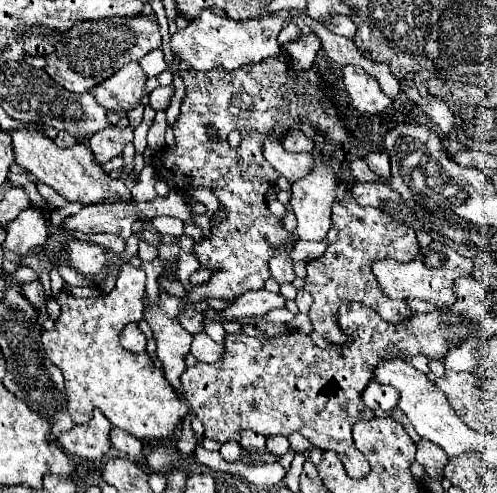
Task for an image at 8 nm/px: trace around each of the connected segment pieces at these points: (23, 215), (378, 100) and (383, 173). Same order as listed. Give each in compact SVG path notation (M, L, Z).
M27 207L7 225L7 237L3 249L11 249L23 255L43 245L47 239L49 239L49 229L43 211L35 207Z
M343 67L343 83L353 105L361 113L381 113L391 105L391 99L381 91L377 79L367 75L363 67Z
M375 151L375 153L369 153L367 157L365 157L365 161L367 161L367 165L371 167L371 171L375 171L385 183L389 181L389 155L387 153L383 153L383 151Z

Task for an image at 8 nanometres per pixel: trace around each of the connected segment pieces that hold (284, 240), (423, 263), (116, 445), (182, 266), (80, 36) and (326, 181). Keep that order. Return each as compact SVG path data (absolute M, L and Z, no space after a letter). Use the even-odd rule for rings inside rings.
M279 53L277 57L263 59L259 63L243 65L239 69L227 71L225 69L215 69L211 71L211 81L199 81L201 85L197 87L187 87L187 95L181 101L181 115L175 121L175 147L165 146L160 151L156 151L153 156L152 166L155 173L161 173L163 179L169 181L169 185L181 189L181 187L209 187L225 205L229 211L227 219L221 225L215 225L211 229L209 241L201 241L195 245L195 257L201 261L201 269L213 267L219 269L215 275L203 283L201 287L195 287L189 297L185 299L187 303L201 301L205 297L217 297L217 299L233 299L235 295L241 295L241 291L251 291L251 289L263 289L265 281L271 277L269 275L269 265L267 261L277 253L273 249L287 245L293 239L293 233L289 233L281 219L277 219L265 203L267 191L273 187L273 183L281 177L273 167L267 163L263 157L263 139L271 133L277 133L279 137L289 135L291 129L295 129L297 123L309 123L313 125L321 135L325 135L331 143L341 143L341 145L351 145L355 139L355 133L351 133L343 117L339 117L339 111L335 103L331 101L331 89L325 87L325 81L319 77L319 71L315 67L297 71L293 67L293 61L289 55ZM239 129L241 131L241 145L237 149L231 149L227 143L229 131Z
M431 241L427 247L421 247L415 261L411 263L395 263L395 261L379 261L373 269L383 293L391 299L421 299L439 307L451 306L456 301L453 283L459 277L471 277L473 265L471 259L459 255L455 249L447 247L445 243Z
M117 427L111 429L109 439L111 439L111 447L113 449L117 449L119 453L123 453L123 455L127 455L131 459L137 457L141 453L141 449L143 449L143 443L137 437L133 437L133 435L117 429Z
M183 250L180 252L177 258L176 275L185 289L190 290L190 287L192 289L195 287L195 285L190 285L189 277L199 266L199 261L192 254L186 253Z
M135 15L135 17L109 17L99 21L83 21L71 27L53 55L47 57L45 71L57 81L61 87L73 93L85 93L95 83L111 77L119 67L139 61L147 51L161 47L161 31L157 23L157 15Z
M317 161L315 171L293 183L291 209L297 217L295 235L303 241L323 241L331 227L331 205L335 201L337 179L325 163Z

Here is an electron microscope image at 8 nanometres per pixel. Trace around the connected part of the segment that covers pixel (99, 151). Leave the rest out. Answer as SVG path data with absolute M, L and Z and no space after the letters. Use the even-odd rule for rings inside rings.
M127 125L125 129L119 127L109 127L91 137L91 151L99 163L107 163L113 157L121 157L123 149L127 143L133 141L133 127Z

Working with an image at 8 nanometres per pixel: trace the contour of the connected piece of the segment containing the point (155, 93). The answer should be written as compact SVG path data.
M157 87L149 95L149 105L153 109L165 109L169 105L169 97L171 95L173 95L173 89L171 87Z

